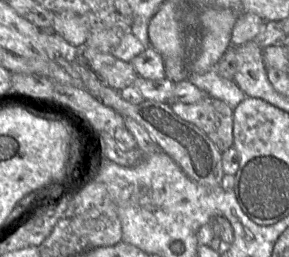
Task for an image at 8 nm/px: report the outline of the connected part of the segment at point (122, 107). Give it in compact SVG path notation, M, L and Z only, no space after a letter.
M102 84L100 89L100 101L122 116L131 117L141 124L160 149L168 154L190 179L207 187L221 186L225 175L222 152L200 128L177 116L169 103L145 99L139 104L131 104L122 98L120 91L105 84Z

